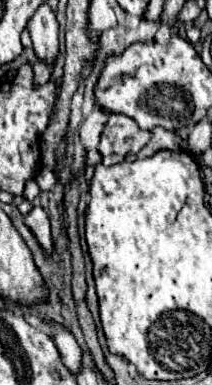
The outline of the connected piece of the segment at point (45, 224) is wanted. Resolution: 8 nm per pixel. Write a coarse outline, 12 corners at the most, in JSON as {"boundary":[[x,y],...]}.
{"boundary":[[43,207],[25,215],[25,225],[35,233],[45,251],[53,251],[49,217]]}

